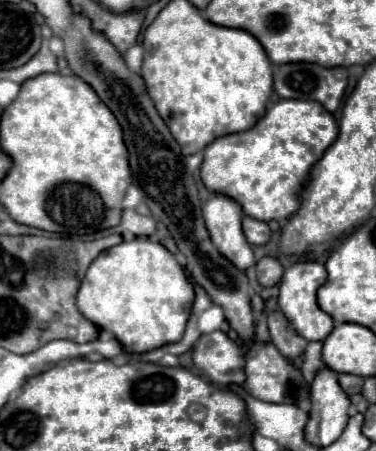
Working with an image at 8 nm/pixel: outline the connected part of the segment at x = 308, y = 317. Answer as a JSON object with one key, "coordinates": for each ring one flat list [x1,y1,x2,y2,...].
{"coordinates":[[304,261,290,265,284,269,278,293,278,309,288,319,290,327,302,335,306,341,324,341,326,335,334,329,334,321,328,313,324,313,316,303,316,291,326,281,326,269,318,261]]}

